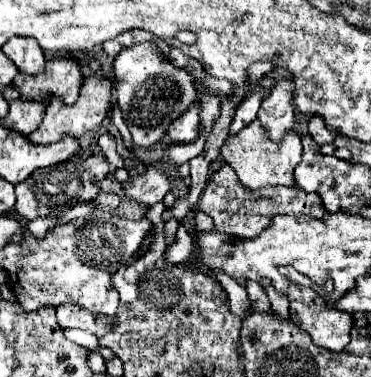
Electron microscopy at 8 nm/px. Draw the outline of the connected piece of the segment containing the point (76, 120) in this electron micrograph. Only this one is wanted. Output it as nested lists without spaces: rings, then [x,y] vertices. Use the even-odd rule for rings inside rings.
[[[93,74],[89,78],[85,78],[83,86],[81,86],[81,94],[77,98],[75,104],[71,106],[65,106],[63,102],[59,102],[59,98],[53,98],[47,106],[47,112],[45,112],[45,118],[41,122],[41,126],[31,132],[27,136],[29,142],[33,144],[55,144],[59,142],[63,136],[73,136],[73,138],[79,138],[83,136],[85,132],[89,130],[95,130],[107,116],[109,108],[111,108],[111,102],[113,102],[113,94],[111,94],[111,82],[105,80],[103,76],[99,74]]]

